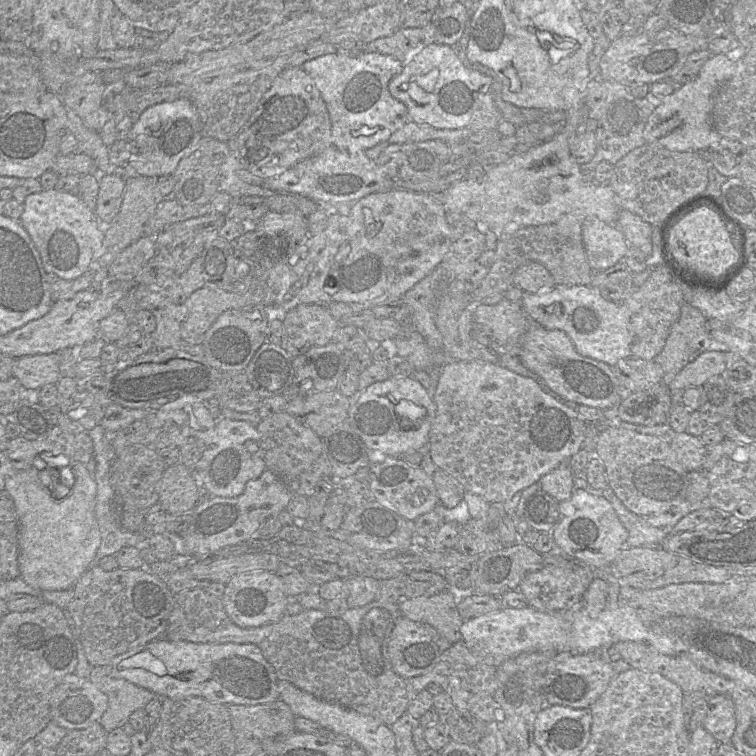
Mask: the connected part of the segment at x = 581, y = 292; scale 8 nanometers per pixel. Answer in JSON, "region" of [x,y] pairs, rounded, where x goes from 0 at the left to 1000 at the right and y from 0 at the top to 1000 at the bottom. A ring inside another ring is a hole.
{"region":[[[782,374],[739,377],[734,384],[710,384],[704,396],[690,396],[689,409],[702,429],[747,439],[770,471],[806,484],[813,484],[835,471],[833,410],[825,398],[808,398],[798,393]]]}

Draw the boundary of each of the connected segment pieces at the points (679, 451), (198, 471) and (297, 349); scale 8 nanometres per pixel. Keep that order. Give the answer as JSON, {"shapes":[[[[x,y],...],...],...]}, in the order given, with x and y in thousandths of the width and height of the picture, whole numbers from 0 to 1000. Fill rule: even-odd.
{"shapes":[[[[907,571],[896,573],[886,589],[906,622],[929,620],[934,608],[935,590],[925,578]]],[[[288,552],[284,554],[280,582],[272,585],[272,594],[259,615],[257,631],[263,643],[272,646],[280,656],[304,659],[320,653],[325,639],[343,632],[352,620],[339,562],[321,556]]],[[[398,402],[376,421],[374,459],[386,471],[405,467],[413,459],[442,452],[450,427],[431,405]]]]}

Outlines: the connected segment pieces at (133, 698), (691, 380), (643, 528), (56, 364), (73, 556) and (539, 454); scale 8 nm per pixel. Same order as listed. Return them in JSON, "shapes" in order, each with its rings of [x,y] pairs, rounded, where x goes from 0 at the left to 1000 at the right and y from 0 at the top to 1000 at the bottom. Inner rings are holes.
{"shapes":[[[[122,881],[118,899],[143,921],[143,935],[132,950],[142,968],[161,962],[179,939],[189,938],[198,926],[221,923],[167,898],[148,896],[143,881]]],[[[933,464],[892,497],[878,497],[876,505],[884,509],[886,517],[926,512],[939,499],[954,496],[975,476],[983,475],[968,466]]],[[[804,643],[798,656],[810,667],[820,689],[831,702],[828,724],[874,724],[884,709],[877,701],[861,696],[856,687],[833,676]]],[[[79,467],[36,470],[21,474],[20,499],[32,516],[52,516],[58,509],[74,508],[81,500]]],[[[95,610],[87,612],[81,623],[79,634],[89,640],[93,652],[83,660],[70,656],[71,639],[67,630],[49,619],[21,623],[9,632],[5,648],[17,660],[25,694],[26,762],[36,772],[52,780],[79,782],[97,779],[103,766],[120,750],[134,718],[131,696],[126,685],[128,639],[110,612]]],[[[594,476],[581,487],[581,501],[573,529],[577,546],[569,570],[567,601],[574,614],[579,620],[587,622],[603,634],[618,651],[634,655],[647,665],[665,665],[684,651],[713,638],[717,630],[733,622],[742,612],[750,612],[757,602],[770,594],[774,581],[774,558],[761,542],[726,522],[713,505],[675,491],[659,479]]]]}

